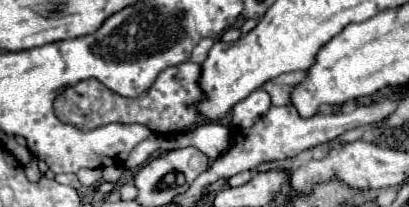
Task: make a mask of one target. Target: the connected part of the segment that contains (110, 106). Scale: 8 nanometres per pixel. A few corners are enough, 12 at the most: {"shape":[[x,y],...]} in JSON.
{"shape":[[201,65],[167,67],[139,97],[95,79],[57,95],[79,131],[139,123],[175,137],[201,117]]}

